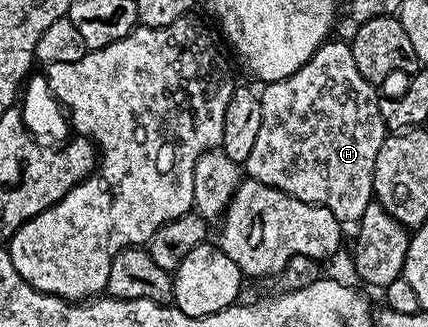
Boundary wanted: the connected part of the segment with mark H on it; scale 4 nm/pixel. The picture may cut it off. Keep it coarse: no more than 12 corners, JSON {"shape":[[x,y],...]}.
{"shape":[[352,44],[260,90],[244,176],[360,222],[387,130]]}

